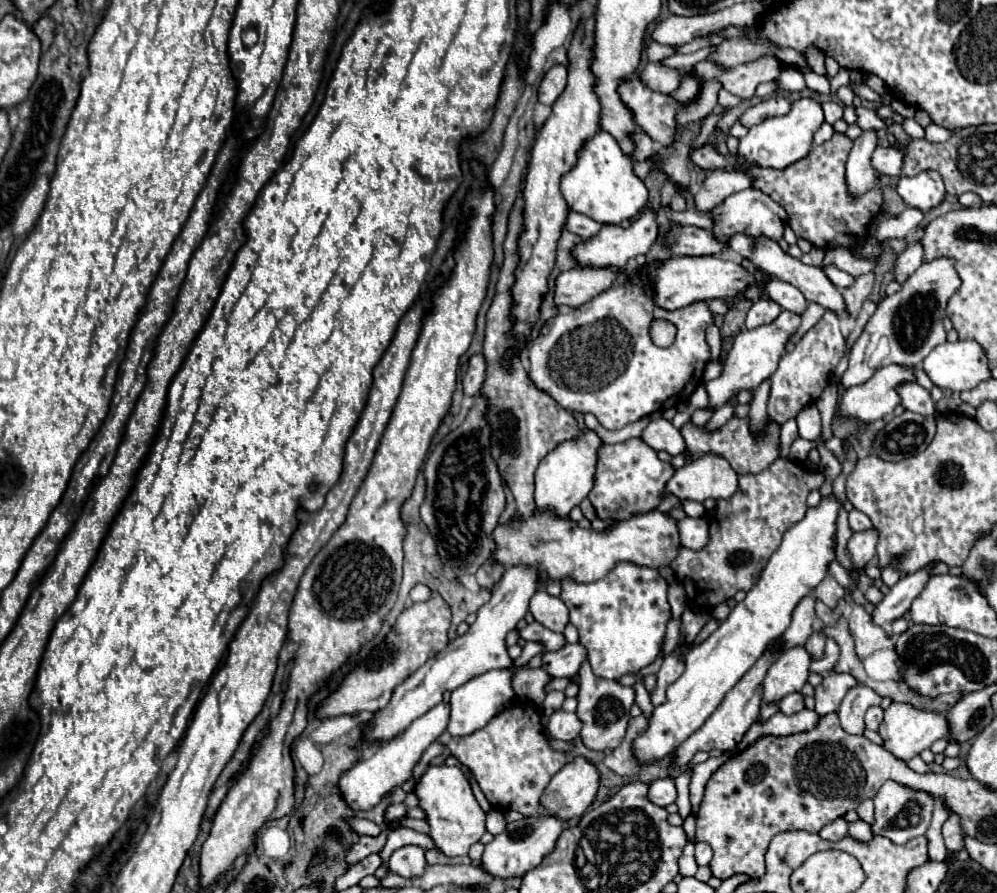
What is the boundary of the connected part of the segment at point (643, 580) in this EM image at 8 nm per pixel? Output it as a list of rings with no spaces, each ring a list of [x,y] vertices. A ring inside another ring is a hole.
[[[620,563],[620,567],[614,567],[596,583],[572,583],[572,579],[564,579],[560,599],[570,611],[570,623],[580,633],[580,643],[588,649],[588,661],[596,677],[620,679],[622,675],[634,673],[656,659],[660,641],[666,635],[666,623],[672,617],[666,591],[668,583],[658,571],[652,571],[652,567],[632,567],[632,563]]]

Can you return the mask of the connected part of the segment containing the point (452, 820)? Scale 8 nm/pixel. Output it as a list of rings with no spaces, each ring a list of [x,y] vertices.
[[[430,765],[424,773],[420,783],[416,785],[414,793],[420,799],[420,807],[426,811],[426,821],[430,823],[430,837],[436,843],[436,849],[444,855],[468,855],[470,845],[478,843],[480,837],[486,833],[484,819],[486,813],[478,805],[476,797],[472,795],[470,779],[464,775],[460,767],[446,767],[446,765]]]

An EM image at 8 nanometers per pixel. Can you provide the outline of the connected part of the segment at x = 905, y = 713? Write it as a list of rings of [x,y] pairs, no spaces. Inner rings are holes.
[[[890,703],[890,707],[884,713],[884,721],[878,729],[878,733],[884,739],[884,749],[888,749],[894,757],[902,761],[910,761],[912,757],[920,755],[924,749],[928,749],[938,739],[950,739],[950,723],[946,713],[938,713],[932,709],[918,709],[910,703]]]

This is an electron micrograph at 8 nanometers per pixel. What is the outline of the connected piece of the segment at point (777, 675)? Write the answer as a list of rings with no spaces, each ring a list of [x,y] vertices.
[[[792,647],[792,651],[784,651],[784,655],[778,655],[764,677],[762,701],[780,701],[784,695],[800,691],[808,681],[810,663],[812,657],[808,655],[806,647]]]

